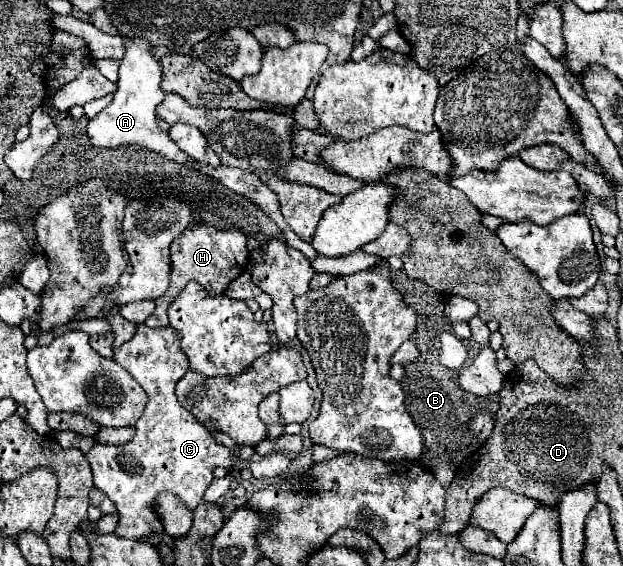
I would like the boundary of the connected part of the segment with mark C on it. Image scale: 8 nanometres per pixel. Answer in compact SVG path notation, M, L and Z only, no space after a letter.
M140 324L140 332L136 332L130 342L114 350L114 360L124 366L150 396L144 416L136 422L132 442L122 446L94 444L94 448L86 454L94 474L94 486L116 504L120 518L114 534L120 538L142 540L152 532L164 530L152 510L152 502L160 492L180 496L186 506L194 510L202 502L202 496L214 478L212 470L216 466L232 470L232 456L248 460L255 454L253 448L246 446L240 446L240 452L232 454L176 402L174 386L190 370L188 356L182 352L178 342L180 336L172 326L148 328L146 324Z

